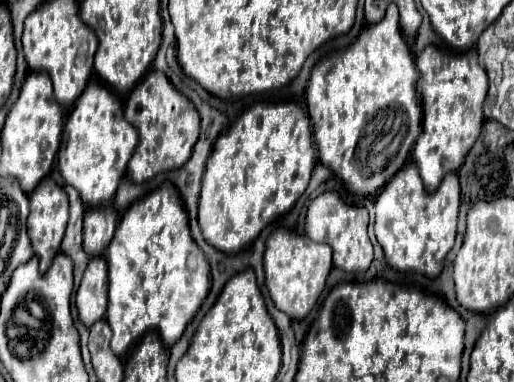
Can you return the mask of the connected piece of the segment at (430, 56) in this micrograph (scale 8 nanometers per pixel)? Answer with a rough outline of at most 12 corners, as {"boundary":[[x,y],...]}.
{"boundary":[[478,52],[418,58],[422,134],[414,160],[434,192],[482,124]]}

